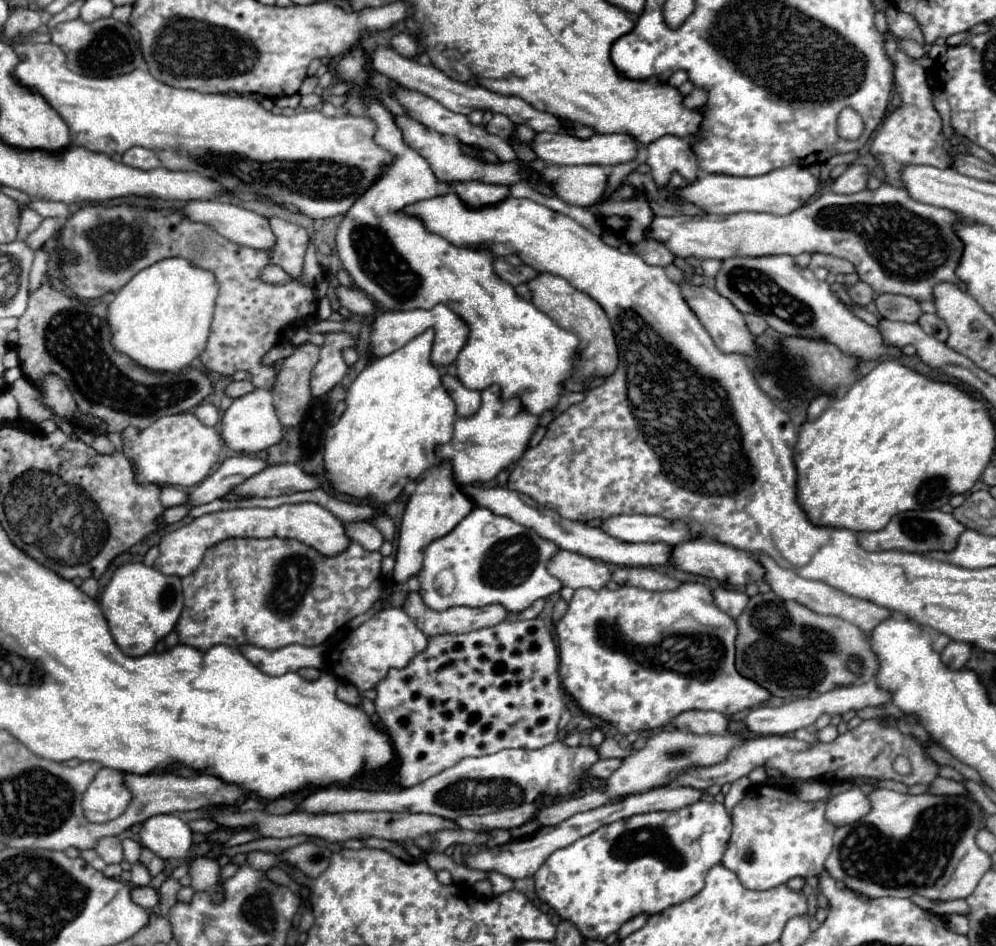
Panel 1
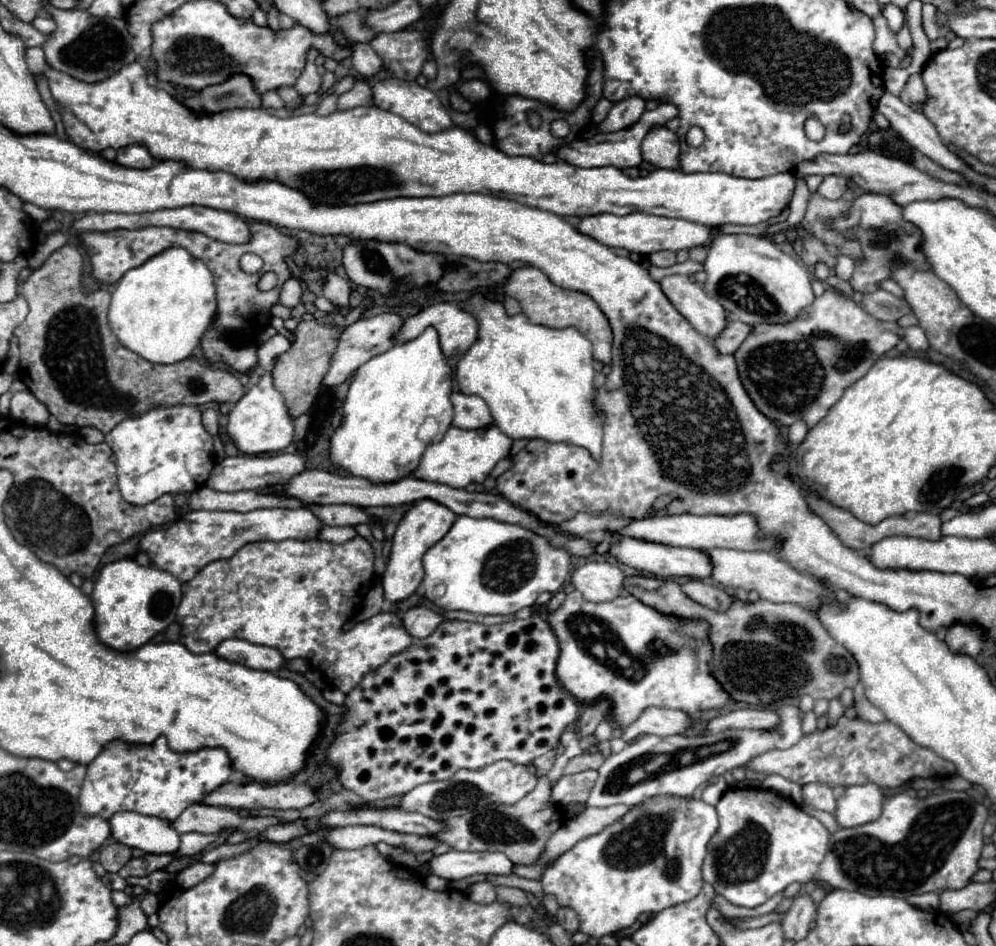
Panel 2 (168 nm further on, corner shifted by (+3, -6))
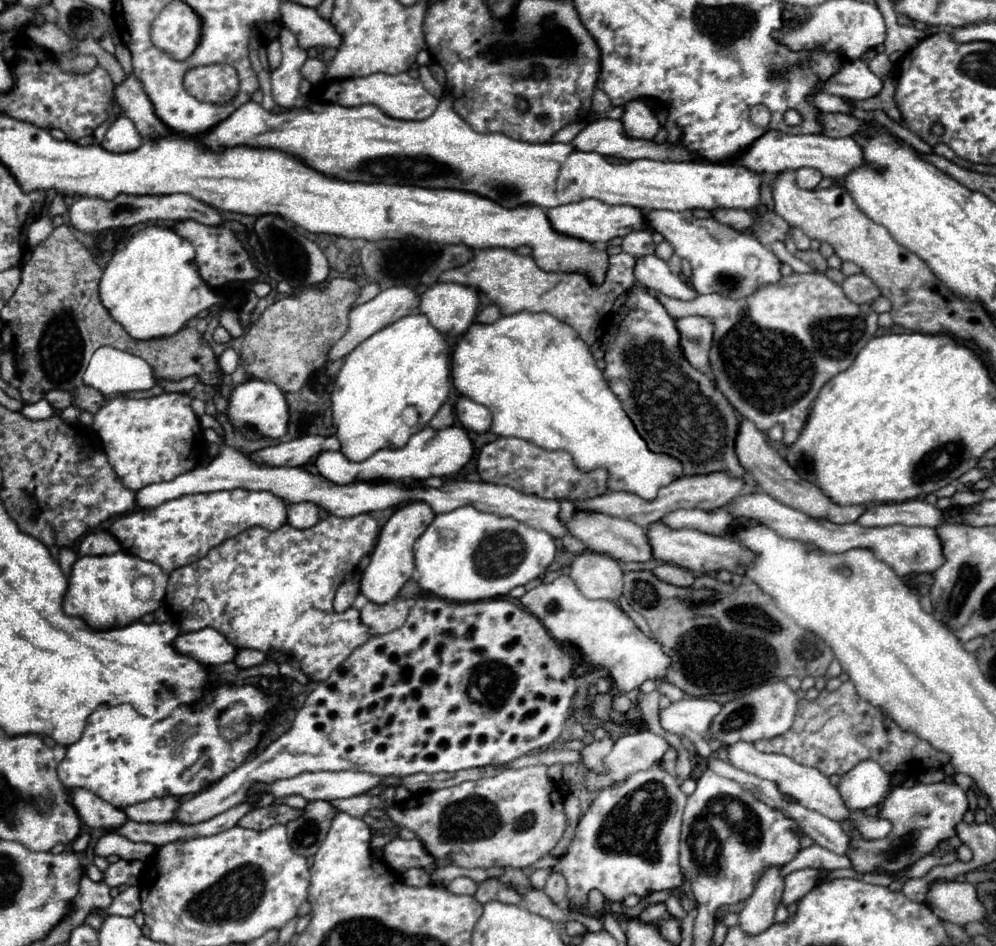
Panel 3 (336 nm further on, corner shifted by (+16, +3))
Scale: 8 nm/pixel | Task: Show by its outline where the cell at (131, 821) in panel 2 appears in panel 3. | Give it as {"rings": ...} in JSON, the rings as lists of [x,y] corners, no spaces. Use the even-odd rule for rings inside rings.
{"rings":[[[84,788],[68,790],[68,798],[72,800],[72,806],[76,808],[76,814],[80,816],[80,820],[90,828],[110,830],[110,828],[122,826],[128,820],[120,808],[100,800],[96,794]]]}

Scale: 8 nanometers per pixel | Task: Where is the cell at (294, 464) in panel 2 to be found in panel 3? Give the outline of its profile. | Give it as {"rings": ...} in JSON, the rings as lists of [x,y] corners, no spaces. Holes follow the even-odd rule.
{"rings":[[[336,434],[332,436],[302,436],[278,446],[270,446],[250,454],[252,460],[272,466],[304,466],[310,458],[324,450],[340,450]]]}

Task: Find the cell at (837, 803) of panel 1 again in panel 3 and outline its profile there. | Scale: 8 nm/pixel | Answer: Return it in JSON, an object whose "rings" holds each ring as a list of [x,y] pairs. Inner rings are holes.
{"rings":[[[862,760],[840,778],[838,790],[852,810],[864,810],[884,800],[890,790],[890,774],[874,760]]]}

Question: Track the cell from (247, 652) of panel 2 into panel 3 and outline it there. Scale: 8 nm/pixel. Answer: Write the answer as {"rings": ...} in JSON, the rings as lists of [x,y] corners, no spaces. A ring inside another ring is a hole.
{"rings":[[[202,628],[198,632],[186,632],[178,634],[172,646],[186,656],[192,656],[194,660],[206,664],[206,666],[216,666],[216,664],[226,664],[232,662],[236,656],[236,648],[214,628]]]}

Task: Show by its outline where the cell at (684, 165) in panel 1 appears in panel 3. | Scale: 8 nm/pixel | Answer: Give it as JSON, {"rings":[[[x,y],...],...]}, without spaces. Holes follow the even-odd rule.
{"rings":[[[632,100],[624,104],[624,114],[620,120],[630,138],[652,140],[660,128],[656,114],[644,100]]]}

